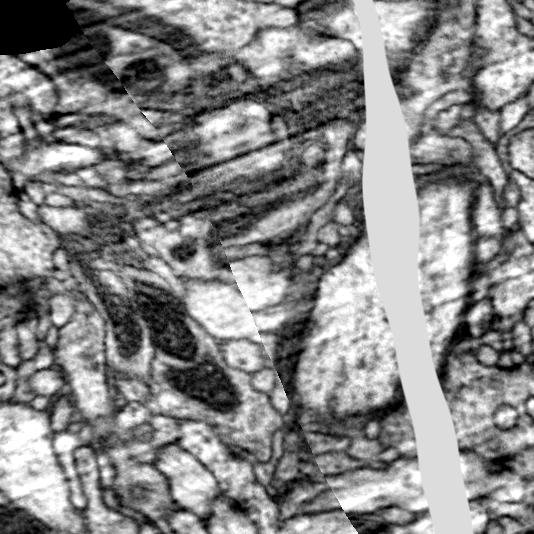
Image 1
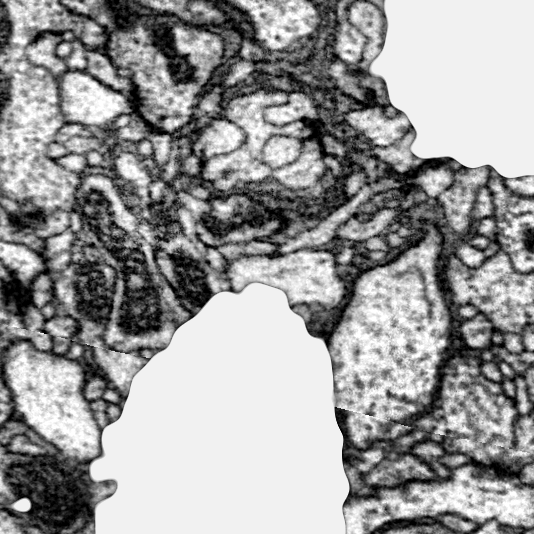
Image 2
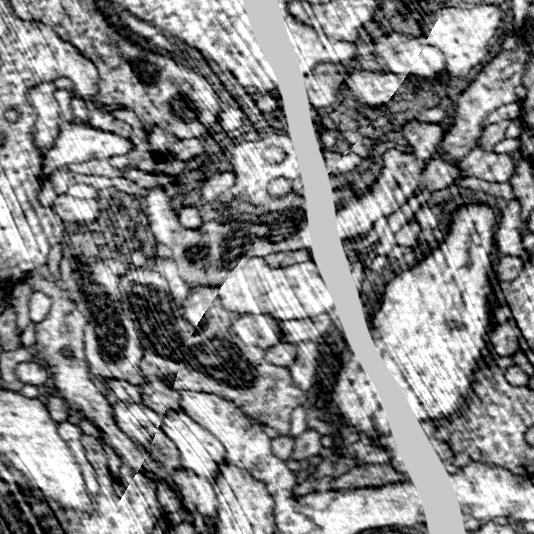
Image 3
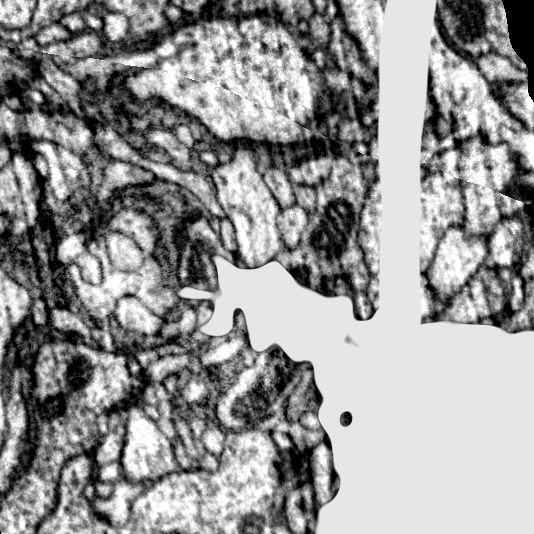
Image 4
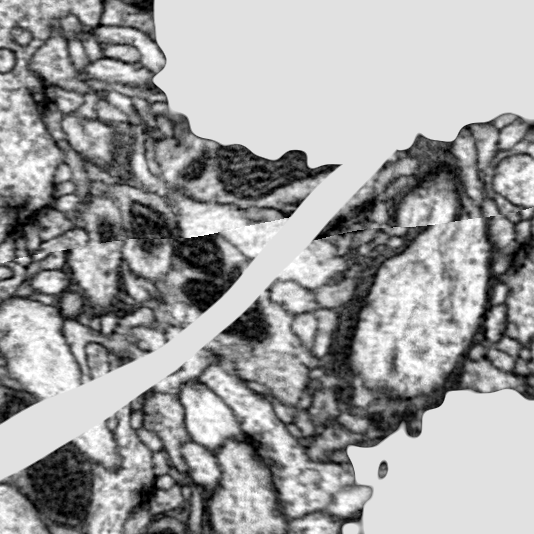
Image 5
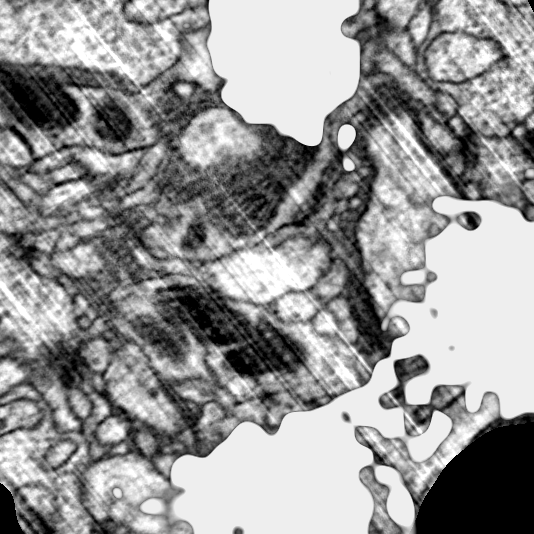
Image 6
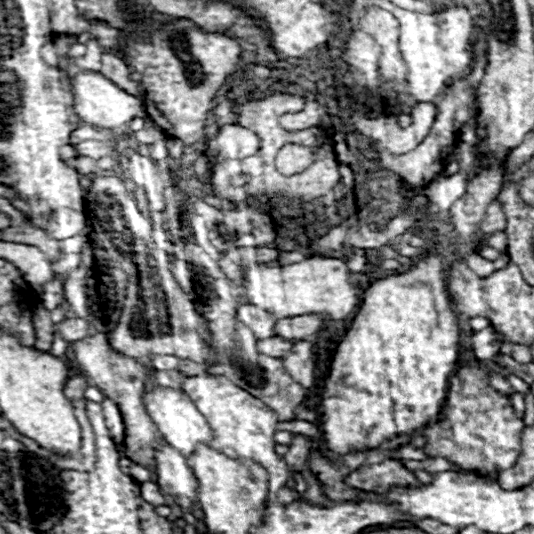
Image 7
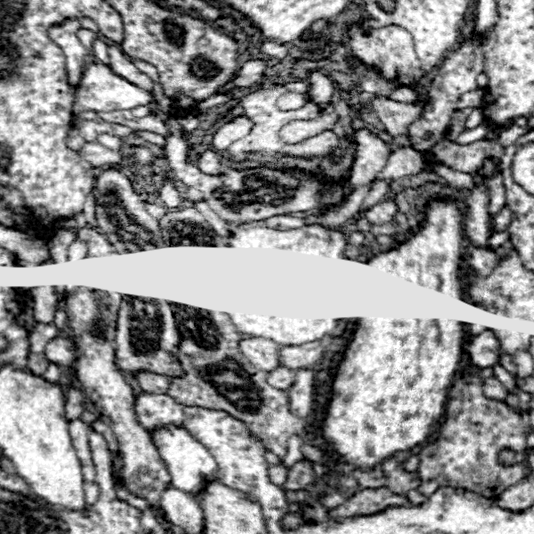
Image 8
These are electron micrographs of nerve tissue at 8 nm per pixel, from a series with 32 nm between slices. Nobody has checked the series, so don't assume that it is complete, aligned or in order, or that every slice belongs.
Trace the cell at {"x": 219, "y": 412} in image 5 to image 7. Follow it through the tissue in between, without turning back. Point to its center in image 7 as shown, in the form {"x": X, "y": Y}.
{"x": 173, "y": 411}

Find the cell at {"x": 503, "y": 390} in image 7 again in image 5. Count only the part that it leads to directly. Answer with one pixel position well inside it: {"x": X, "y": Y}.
{"x": 506, "y": 363}

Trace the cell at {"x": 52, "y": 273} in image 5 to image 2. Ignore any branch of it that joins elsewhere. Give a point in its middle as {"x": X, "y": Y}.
{"x": 61, "y": 328}

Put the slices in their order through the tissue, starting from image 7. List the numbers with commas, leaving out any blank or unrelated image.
7, 2, 4, 8, 3, 1, 6, 5

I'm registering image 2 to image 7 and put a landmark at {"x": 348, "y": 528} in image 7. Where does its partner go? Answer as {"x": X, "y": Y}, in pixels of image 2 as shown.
{"x": 369, "y": 525}

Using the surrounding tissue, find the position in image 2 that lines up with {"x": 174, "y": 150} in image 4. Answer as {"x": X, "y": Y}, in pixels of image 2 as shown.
{"x": 363, "y": 229}

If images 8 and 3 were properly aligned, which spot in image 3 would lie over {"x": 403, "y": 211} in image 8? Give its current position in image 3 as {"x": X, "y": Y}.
{"x": 431, "y": 228}

